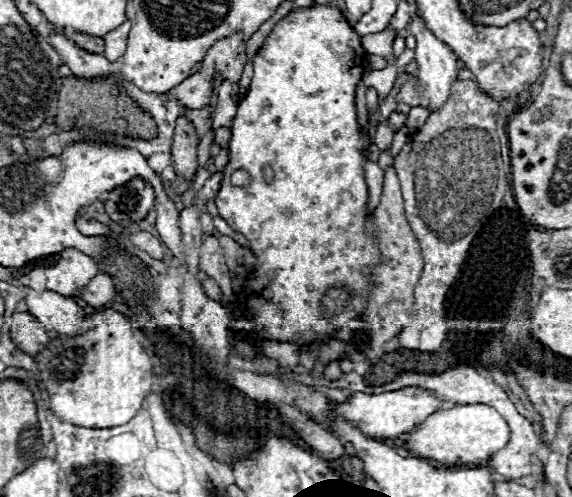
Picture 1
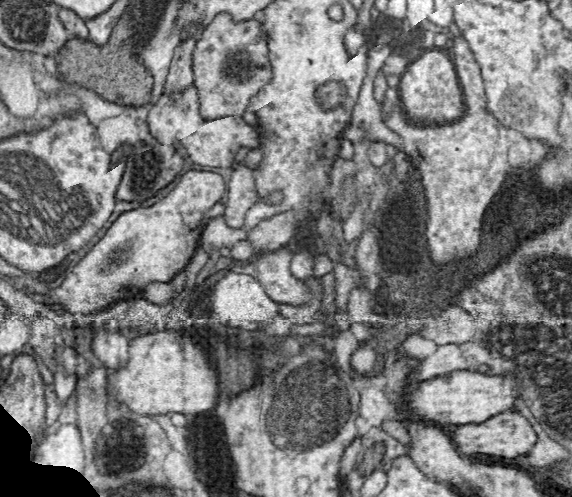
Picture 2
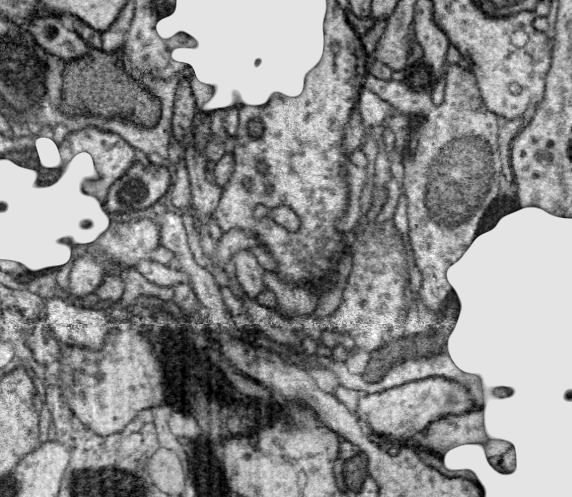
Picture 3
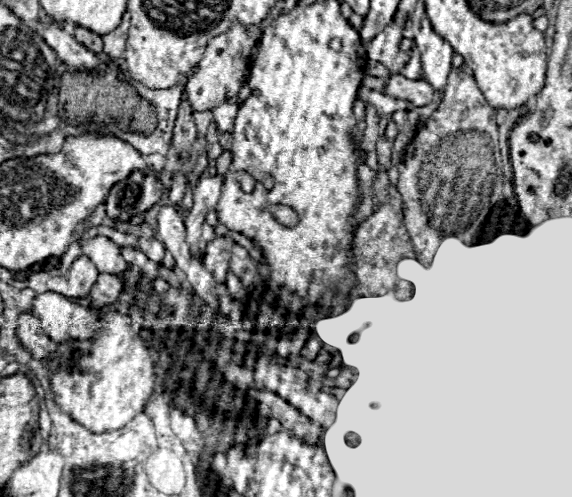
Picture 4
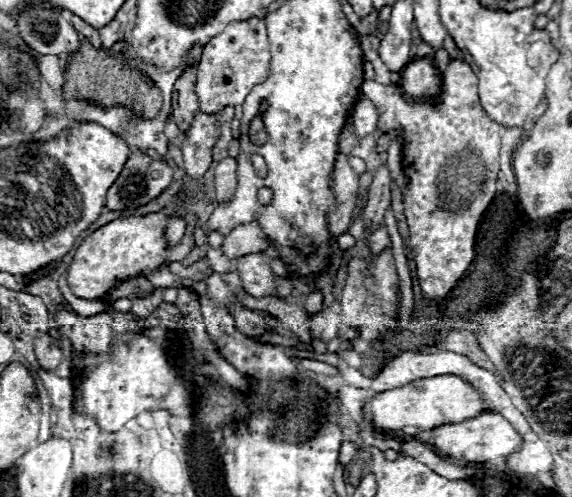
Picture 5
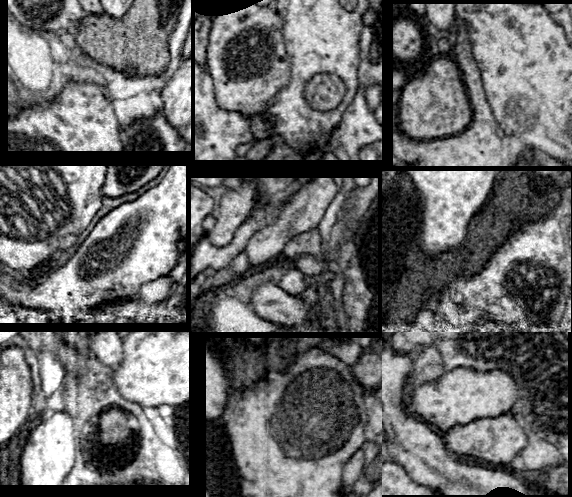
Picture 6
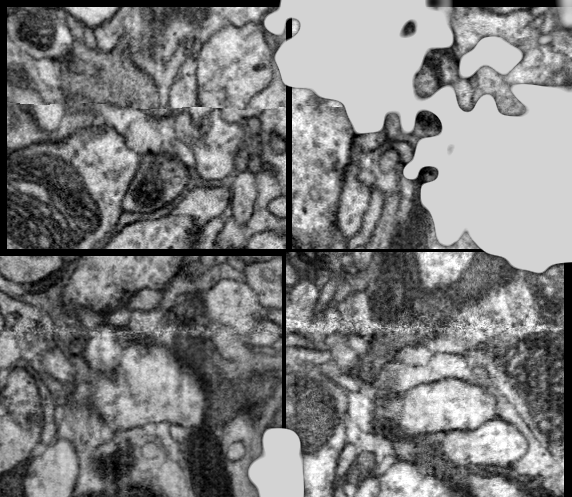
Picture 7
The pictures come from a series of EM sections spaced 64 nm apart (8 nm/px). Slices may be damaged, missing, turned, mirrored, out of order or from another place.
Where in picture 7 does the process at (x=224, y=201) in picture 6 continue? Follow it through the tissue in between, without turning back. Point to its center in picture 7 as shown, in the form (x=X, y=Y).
(x=244, y=192)

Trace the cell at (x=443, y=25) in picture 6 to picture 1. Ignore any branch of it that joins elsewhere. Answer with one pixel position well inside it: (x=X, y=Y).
(x=437, y=64)

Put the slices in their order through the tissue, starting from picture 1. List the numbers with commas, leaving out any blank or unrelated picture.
1, 4, 3, 5, 7, 2, 6

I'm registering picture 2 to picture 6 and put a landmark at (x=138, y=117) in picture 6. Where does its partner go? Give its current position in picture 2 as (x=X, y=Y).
(x=121, y=136)

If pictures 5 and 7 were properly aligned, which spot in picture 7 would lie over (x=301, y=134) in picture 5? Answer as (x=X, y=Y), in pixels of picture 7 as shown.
(x=315, y=142)

